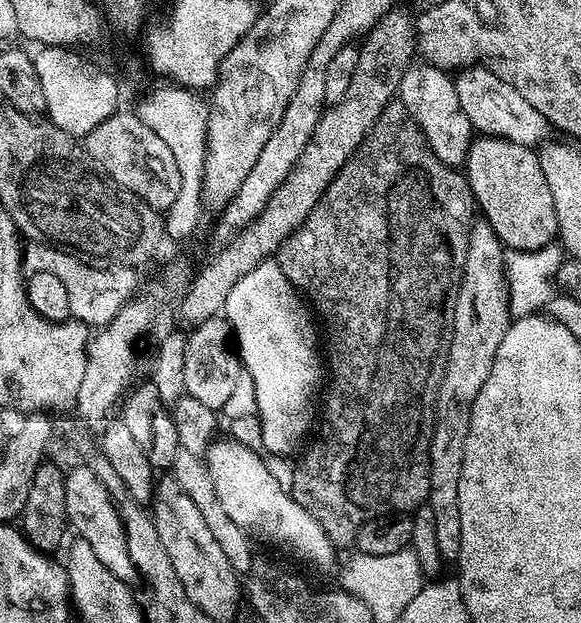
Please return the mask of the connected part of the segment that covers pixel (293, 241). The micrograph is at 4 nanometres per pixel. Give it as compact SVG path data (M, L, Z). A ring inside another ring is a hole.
M393 99L382 113L378 115L378 119L374 123L372 130L366 135L366 139L358 147L356 153L353 154L350 160L348 160L342 169L338 171L336 177L329 182L326 188L324 188L323 195L318 199L314 209L310 211L309 217L297 227L287 239L285 239L283 245L281 245L278 250L278 262L286 279L288 279L290 284L294 285L309 302L313 303L313 301L316 301L316 307L314 305L314 309L318 314L319 320L322 322L323 332L326 333L329 329L332 329L332 339L326 344L326 373L328 376L326 381L326 395L328 391L328 398L324 401L324 422L320 425L320 438L318 438L312 446L309 444L307 448L303 450L303 453L305 452L304 458L297 463L296 470L292 473L290 492L293 499L297 501L299 505L306 507L306 511L310 511L310 515L314 515L314 519L318 519L318 523L322 523L322 531L326 531L326 535L331 539L333 545L337 547L343 547L343 545L349 545L349 547L355 546L356 536L361 527L364 526L365 521L372 521L375 517L394 515L394 507L396 507L396 515L408 515L427 502L428 492L430 491L430 439L432 438L432 432L434 431L434 423L436 422L438 391L442 387L443 374L441 370L444 369L445 349L447 348L448 337L452 334L452 328L454 327L454 307L456 306L456 295L460 292L460 274L466 263L468 240L470 239L470 231L474 224L472 209L474 213L474 198L472 196L472 189L468 186L467 176L465 176L459 168L442 163L442 159L438 159L438 155L434 155L430 143L426 143L426 135L420 130L418 123L410 115L410 111L406 111L406 107L399 99Z

